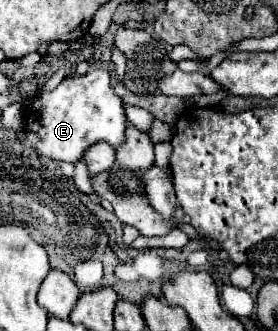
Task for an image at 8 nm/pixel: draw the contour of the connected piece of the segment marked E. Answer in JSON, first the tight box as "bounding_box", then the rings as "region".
{"bounding_box":[26,68,126,162],"region":[[[98,68],[84,76],[68,76],[60,82],[56,90],[44,92],[40,94],[40,98],[34,98],[30,106],[26,106],[26,128],[42,136],[42,144],[38,148],[40,156],[46,156],[52,160],[64,160],[64,162],[78,162],[84,156],[84,152],[98,142],[106,142],[114,150],[120,150],[124,146],[126,142],[124,102],[110,84],[110,72],[106,68]]]}

